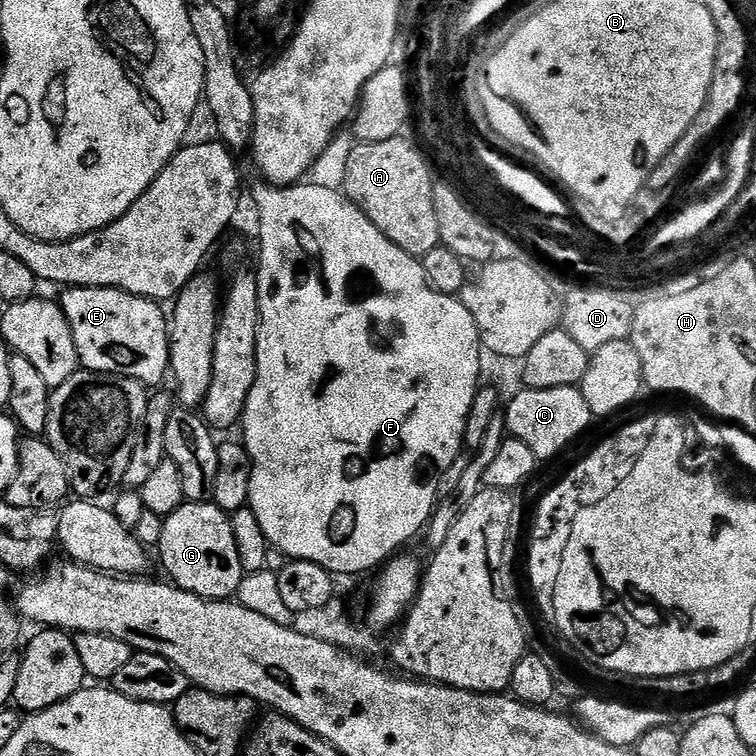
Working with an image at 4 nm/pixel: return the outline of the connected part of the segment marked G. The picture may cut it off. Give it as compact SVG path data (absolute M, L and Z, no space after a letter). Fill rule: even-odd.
M185 502L178 510L163 517L158 551L168 571L167 579L177 588L201 596L203 600L232 600L246 575L238 558L238 546L234 542L229 513L222 511L215 502Z

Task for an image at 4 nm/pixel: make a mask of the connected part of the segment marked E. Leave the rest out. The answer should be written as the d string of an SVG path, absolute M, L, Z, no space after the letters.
M70 288L63 293L64 297L59 297L58 303L63 308L66 318L70 322L70 330L74 334L74 346L80 355L80 363L87 371L105 372L108 376L125 376L131 380L137 380L139 384L153 386L159 382L163 376L167 377L170 372L168 362L168 326L169 321L166 319L166 312L163 312L161 305L154 300L147 300L145 296L135 296L129 292L123 292L117 288Z

